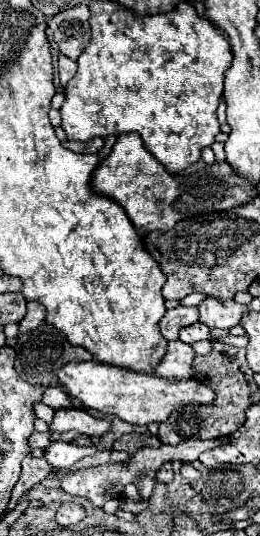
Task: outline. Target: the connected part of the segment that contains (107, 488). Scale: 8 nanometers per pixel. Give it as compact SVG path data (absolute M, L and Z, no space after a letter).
M183 440L175 446L159 446L159 448L141 448L137 450L135 454L131 454L125 462L121 464L113 464L113 462L107 462L107 464L101 464L101 466L95 466L95 468L83 468L83 470L77 470L73 474L57 474L57 472L51 472L51 476L55 476L61 484L61 488L71 494L71 496L83 496L87 500L91 500L93 506L97 508L103 508L103 504L111 498L125 498L125 486L127 484L133 484L139 476L149 476L149 478L155 478L157 472L161 470L163 464L167 462L183 462L183 464L189 464L189 462L195 462L199 458L201 452L209 450L217 446L217 440Z

